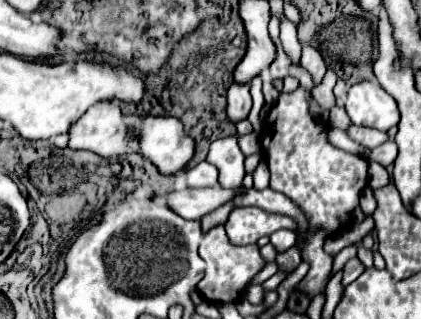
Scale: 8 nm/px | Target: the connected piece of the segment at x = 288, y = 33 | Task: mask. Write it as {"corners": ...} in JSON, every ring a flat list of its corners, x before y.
{"corners":[[282,17,280,41,282,41,284,51,290,55,290,59,298,61,298,59,300,59,300,41,298,41,298,37,296,37,296,27,294,27,286,17]]}

